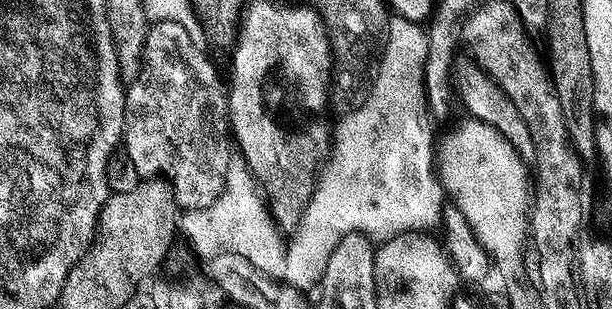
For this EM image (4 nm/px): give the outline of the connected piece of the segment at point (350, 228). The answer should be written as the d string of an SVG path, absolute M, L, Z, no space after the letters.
M395 16L387 26L387 41L383 47L383 53L379 59L379 69L375 71L375 80L371 83L371 92L365 98L365 102L360 108L352 108L344 111L344 116L340 118L339 124L333 128L333 147L329 157L329 163L326 165L325 171L320 175L316 185L315 193L311 196L311 203L307 205L303 219L299 221L291 241L286 241L287 247L287 269L282 279L290 284L292 288L300 290L318 289L323 282L325 274L325 266L329 266L329 254L333 254L333 250L337 246L337 242L341 242L341 238L345 238L345 234L353 234L359 232L362 236L370 236L372 241L382 242L391 240L394 236L400 236L402 232L415 232L426 229L427 220L438 221L440 213L443 211L445 203L445 189L441 183L440 177L437 175L437 140L435 144L435 132L431 129L432 113L427 107L427 91L423 86L423 67L425 66L425 58L427 57L427 37L428 33L423 32L418 23L404 19L403 16Z

